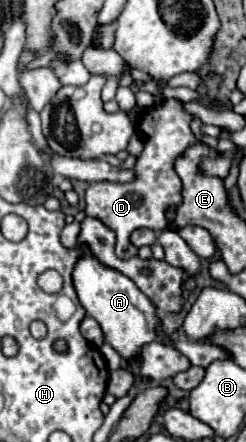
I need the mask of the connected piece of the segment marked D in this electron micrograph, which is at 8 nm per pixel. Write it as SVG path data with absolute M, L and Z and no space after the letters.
M165 98L155 106L141 110L135 118L137 132L143 136L143 152L137 156L133 166L135 178L131 182L93 182L85 192L85 214L101 220L107 228L117 234L115 254L123 260L137 256L137 248L129 242L129 236L137 228L165 230L167 228L167 210L179 206L181 196L181 178L177 176L173 164L175 160L199 140L191 132L193 114L183 110L183 102L177 98Z

